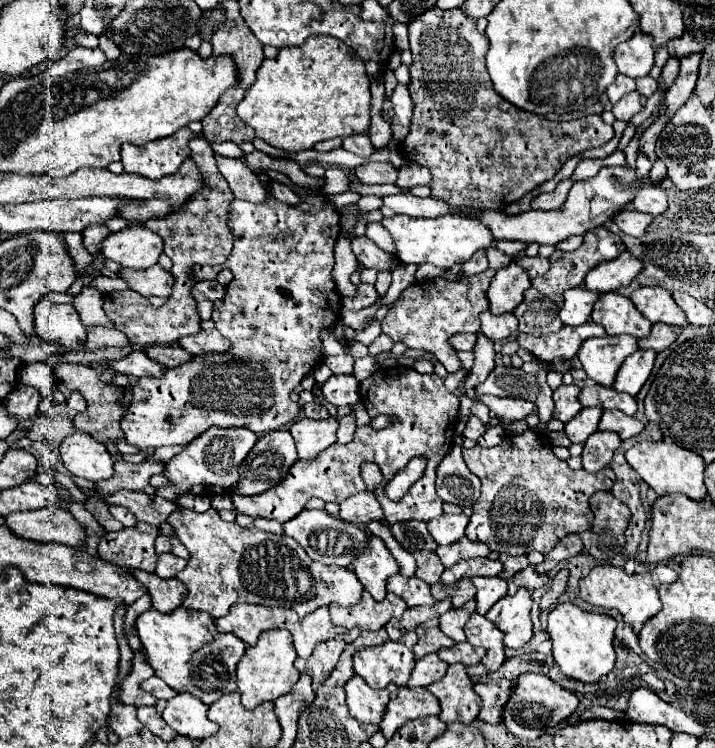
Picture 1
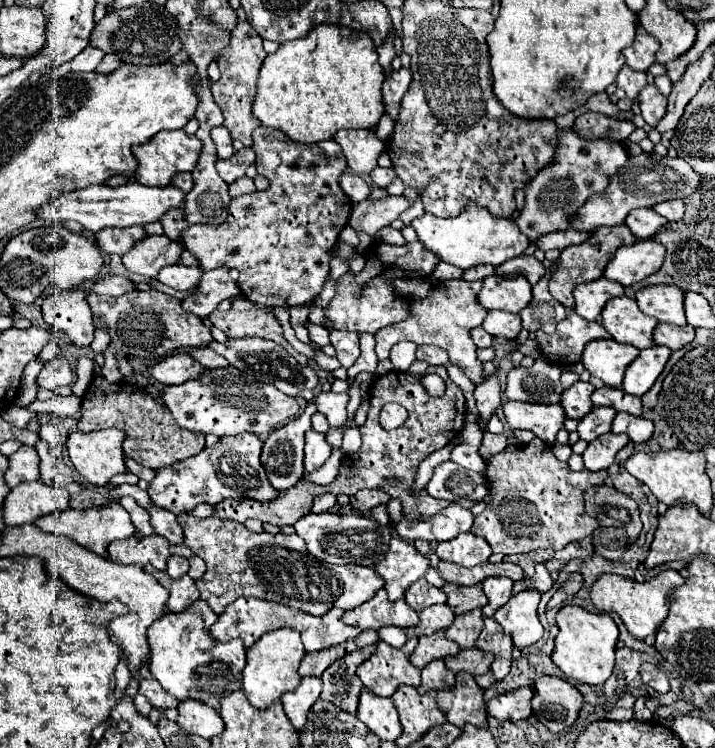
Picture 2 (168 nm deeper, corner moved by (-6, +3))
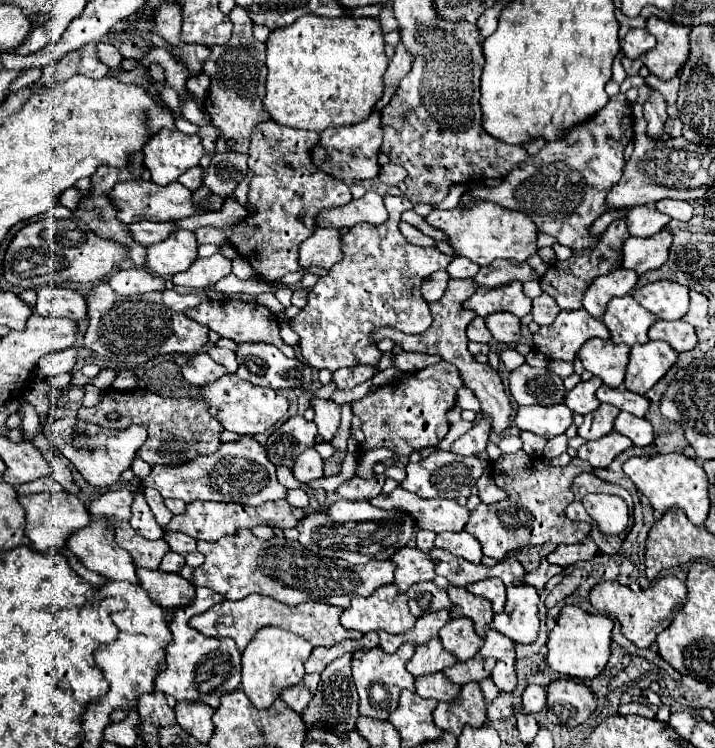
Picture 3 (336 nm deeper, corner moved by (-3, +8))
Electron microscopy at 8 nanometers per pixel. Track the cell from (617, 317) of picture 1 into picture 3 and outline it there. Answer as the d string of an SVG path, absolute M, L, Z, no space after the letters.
M633 296L611 298L607 304L607 312L603 314L603 322L611 332L611 340L615 344L645 344L647 330L657 318L647 312Z

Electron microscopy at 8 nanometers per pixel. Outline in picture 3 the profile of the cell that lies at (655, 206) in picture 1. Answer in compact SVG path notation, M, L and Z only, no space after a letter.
M671 198L659 200L657 210L671 216L673 220L681 220L681 222L687 222L693 216L693 206L689 202L683 202L683 200L671 200Z

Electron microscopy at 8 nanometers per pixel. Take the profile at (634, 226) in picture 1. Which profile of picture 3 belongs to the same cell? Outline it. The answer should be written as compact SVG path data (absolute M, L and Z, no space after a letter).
M633 206L627 214L627 228L631 232L631 236L641 236L647 238L651 234L657 234L659 230L663 230L669 224L671 218L667 218L667 214L661 214L655 208L649 206Z

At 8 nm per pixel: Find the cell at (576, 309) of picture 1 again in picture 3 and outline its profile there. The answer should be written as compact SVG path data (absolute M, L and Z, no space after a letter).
M619 268L613 274L607 276L599 276L595 278L595 282L587 288L585 298L583 298L583 308L593 316L593 318L601 318L605 312L605 306L611 298L615 296L625 296L631 292L631 288L637 282L637 272L635 270L627 270L627 268Z

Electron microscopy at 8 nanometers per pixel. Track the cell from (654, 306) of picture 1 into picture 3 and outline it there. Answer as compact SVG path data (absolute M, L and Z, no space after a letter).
M671 280L645 284L633 292L633 298L659 320L679 320L689 310L689 288Z

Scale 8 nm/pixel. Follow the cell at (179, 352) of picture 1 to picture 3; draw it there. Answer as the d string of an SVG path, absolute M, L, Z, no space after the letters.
M209 346L207 348L207 354L217 362L217 364L223 364L231 374L237 372L237 358L235 358L235 352L227 350L227 348L217 348L217 346Z

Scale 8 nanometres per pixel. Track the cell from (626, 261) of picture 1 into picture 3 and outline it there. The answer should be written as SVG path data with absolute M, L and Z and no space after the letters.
M661 230L651 238L631 236L623 246L623 268L643 274L647 270L657 270L667 262L669 246L673 236L669 230Z

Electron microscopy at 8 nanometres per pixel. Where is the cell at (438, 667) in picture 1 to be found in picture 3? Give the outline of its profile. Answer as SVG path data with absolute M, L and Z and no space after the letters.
M441 672L419 676L415 680L415 688L421 698L435 698L437 702L449 702L451 698L457 698L461 690L459 686L451 686Z

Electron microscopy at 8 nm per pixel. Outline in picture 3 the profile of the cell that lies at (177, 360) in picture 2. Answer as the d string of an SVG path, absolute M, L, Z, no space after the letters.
M205 352L191 356L189 364L183 368L183 378L193 386L211 384L217 378L221 378L223 374L227 374L227 370L223 366L219 366L217 362L213 362Z

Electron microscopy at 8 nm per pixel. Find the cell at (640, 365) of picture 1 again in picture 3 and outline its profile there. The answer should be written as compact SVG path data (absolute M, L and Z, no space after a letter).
M647 342L633 346L629 352L625 388L645 394L677 362L677 352L667 342Z

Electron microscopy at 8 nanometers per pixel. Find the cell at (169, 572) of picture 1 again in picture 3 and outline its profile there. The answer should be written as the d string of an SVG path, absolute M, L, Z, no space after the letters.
M169 552L165 558L163 558L163 562L161 562L161 570L163 572L179 572L181 568L185 566L185 558L181 556L181 554L175 554L175 552Z

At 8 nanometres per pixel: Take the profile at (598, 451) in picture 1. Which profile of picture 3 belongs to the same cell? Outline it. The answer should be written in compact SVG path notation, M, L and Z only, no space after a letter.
M611 432L605 438L585 442L579 448L579 458L587 460L593 468L607 468L621 452L625 452L631 446L633 442L627 436L619 432Z

